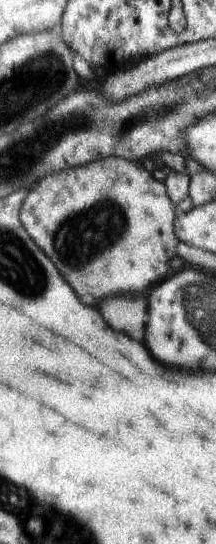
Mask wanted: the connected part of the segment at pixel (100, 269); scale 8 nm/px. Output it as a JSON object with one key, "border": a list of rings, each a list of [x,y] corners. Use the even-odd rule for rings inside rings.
{"border":[[[105,157],[105,159],[96,160],[87,165],[81,165],[80,167],[71,167],[63,169],[63,171],[55,171],[55,173],[47,173],[43,175],[35,185],[27,192],[27,197],[23,199],[21,205],[20,221],[23,228],[29,237],[35,241],[35,244],[53,261],[57,270],[65,277],[65,281],[69,281],[71,289],[75,289],[75,293],[81,297],[81,295],[87,295],[91,293],[93,297],[97,299],[103,299],[105,295],[123,296],[130,295],[133,291],[139,293],[149,291],[157,283],[161,283],[167,275],[167,265],[173,265],[175,263],[176,254],[175,247],[180,243],[175,238],[175,219],[178,214],[178,208],[171,201],[171,197],[167,195],[167,187],[159,181],[157,181],[152,173],[149,173],[143,166],[143,162],[128,161],[123,157]]]}

